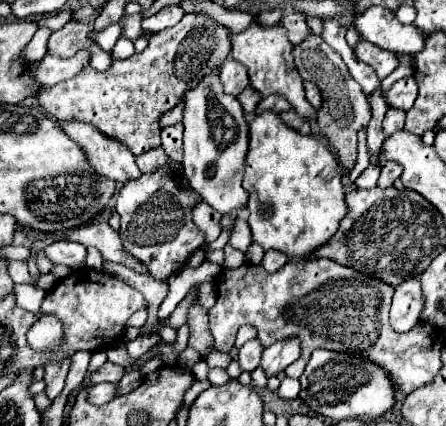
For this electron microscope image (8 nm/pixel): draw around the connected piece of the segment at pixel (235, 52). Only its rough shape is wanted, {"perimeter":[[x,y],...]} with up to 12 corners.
{"perimeter":[[256,22],[232,34],[234,60],[262,98],[284,96],[316,120],[290,62],[284,28]]}

